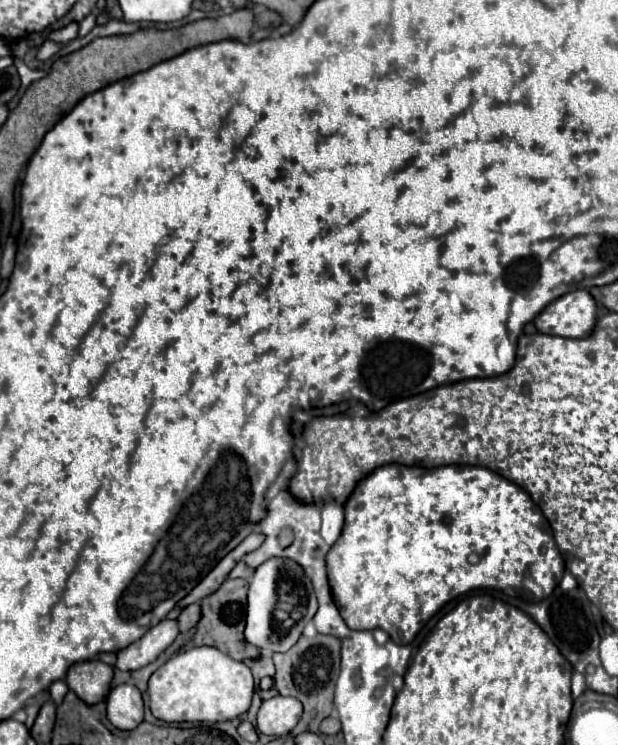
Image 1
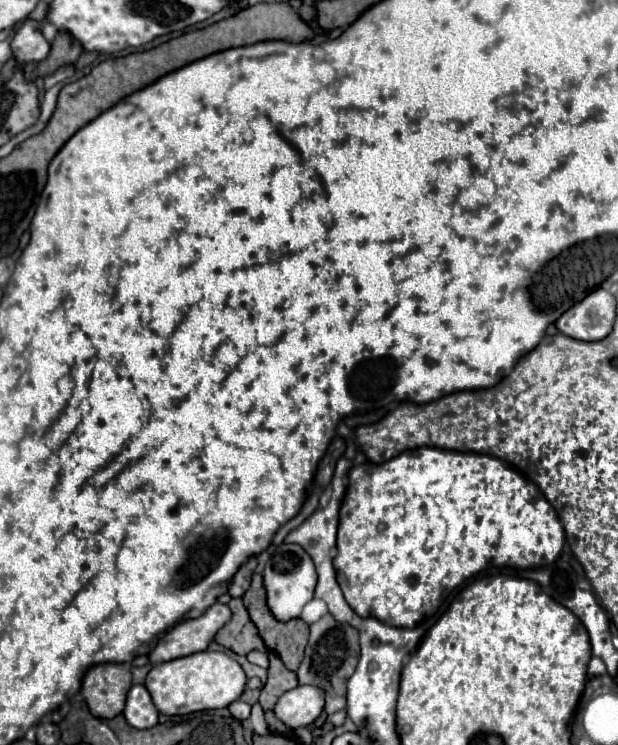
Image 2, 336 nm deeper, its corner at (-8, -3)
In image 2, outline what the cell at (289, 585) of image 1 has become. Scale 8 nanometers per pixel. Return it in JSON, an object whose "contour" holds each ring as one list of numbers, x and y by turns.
{"contour":[[298,544,276,546,264,568,264,588,268,596,266,598,268,610,276,620,288,622,288,620,300,618,302,608,314,598,314,588,316,588,316,570,306,550]]}

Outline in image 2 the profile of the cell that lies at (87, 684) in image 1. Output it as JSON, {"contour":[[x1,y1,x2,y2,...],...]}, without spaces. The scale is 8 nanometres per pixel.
{"contour":[[96,664,82,680,82,696,98,718,114,718,124,710,126,694,132,686,128,664]]}

